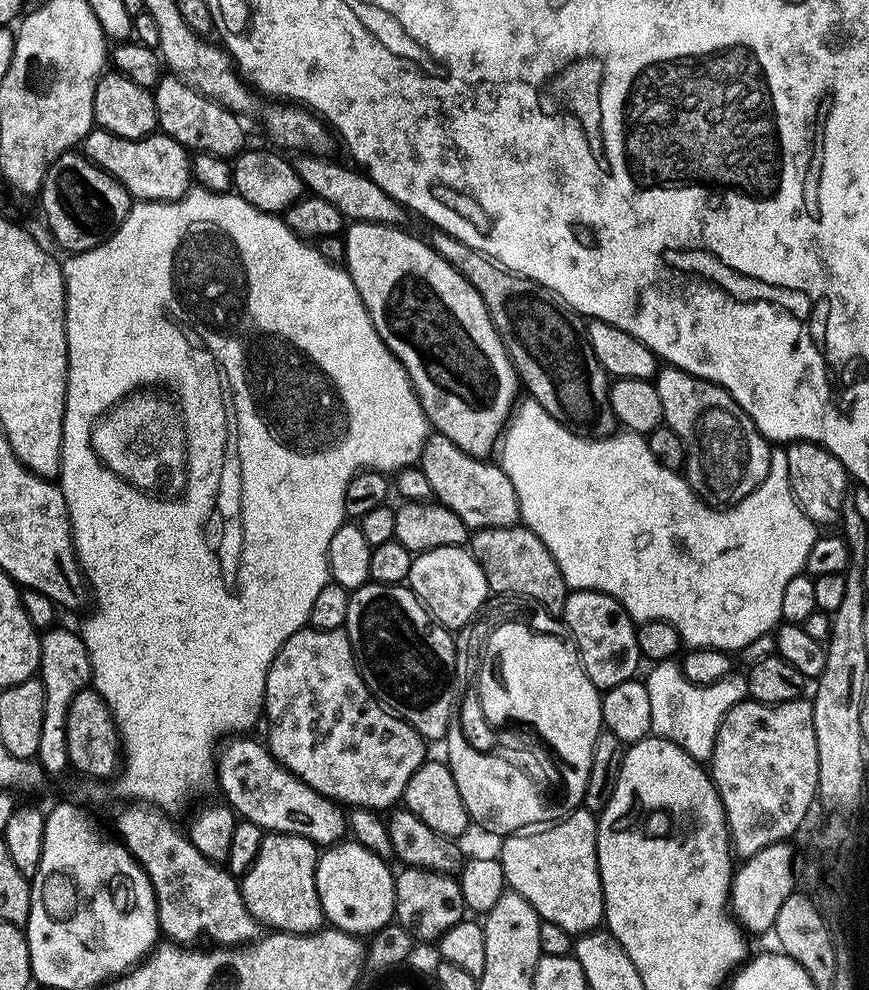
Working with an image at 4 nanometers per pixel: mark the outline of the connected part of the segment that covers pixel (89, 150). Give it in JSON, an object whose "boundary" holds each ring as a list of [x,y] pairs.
{"boundary":[[[96,126],[84,137],[82,152],[103,172],[111,174],[136,202],[180,200],[190,191],[194,180],[189,149],[163,134],[132,139],[116,136]]]}

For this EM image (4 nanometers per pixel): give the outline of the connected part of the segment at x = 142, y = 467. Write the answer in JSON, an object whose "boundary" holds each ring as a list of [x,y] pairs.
{"boundary":[[[133,394],[123,400],[120,401],[119,404],[116,405],[115,408],[112,409],[111,412],[106,412],[104,415],[96,421],[96,423],[91,427],[90,430],[90,439],[92,441],[92,449],[96,451],[96,457],[100,459],[105,468],[116,473],[117,476],[120,477],[121,480],[127,482],[129,485],[135,486],[141,490],[156,490],[152,488],[160,488],[164,484],[164,479],[167,476],[172,476],[176,472],[176,468],[183,469],[186,464],[186,445],[184,442],[184,438],[182,435],[182,424],[179,419],[175,415],[168,416],[168,408],[163,404],[162,401],[159,400],[156,396],[144,396],[148,394]]]}

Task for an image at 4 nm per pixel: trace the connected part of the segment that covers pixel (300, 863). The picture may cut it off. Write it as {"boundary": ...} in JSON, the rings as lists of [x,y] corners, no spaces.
{"boundary":[[[281,832],[265,835],[254,866],[239,881],[240,893],[252,917],[278,932],[320,931],[325,919],[316,885],[317,859],[317,845],[306,838]]]}

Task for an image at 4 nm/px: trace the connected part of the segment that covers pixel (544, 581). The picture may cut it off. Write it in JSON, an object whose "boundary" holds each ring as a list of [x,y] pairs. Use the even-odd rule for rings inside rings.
{"boundary":[[[528,526],[511,528],[482,528],[470,536],[472,557],[482,566],[486,582],[493,593],[513,592],[516,596],[536,596],[544,591],[548,612],[563,613],[564,600],[570,591],[552,555],[546,554],[544,543]],[[524,527],[524,528],[520,528]]]}

